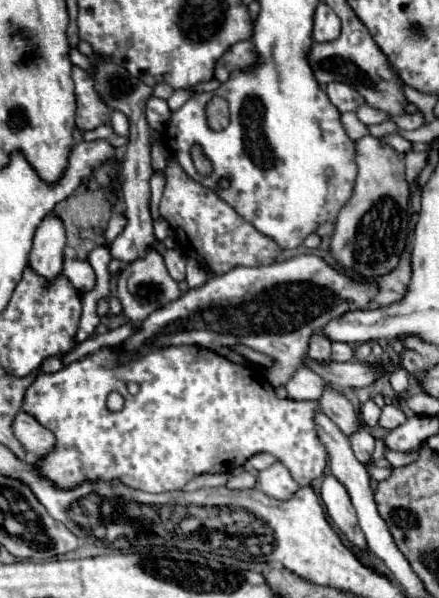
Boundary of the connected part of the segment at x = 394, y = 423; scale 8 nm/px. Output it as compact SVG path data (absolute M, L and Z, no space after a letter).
M386 405L380 415L380 427L398 427L406 423L406 415L396 405Z

